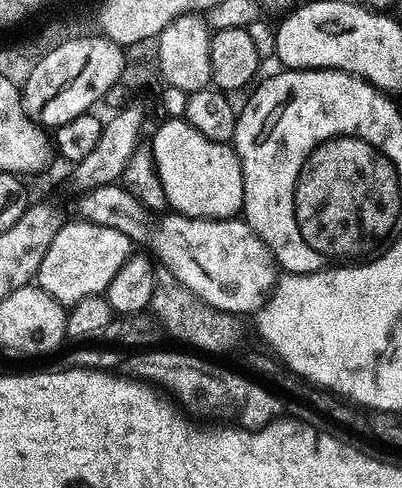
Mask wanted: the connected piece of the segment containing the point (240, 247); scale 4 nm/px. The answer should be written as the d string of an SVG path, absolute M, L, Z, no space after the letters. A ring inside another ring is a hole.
M166 211L150 229L150 245L158 252L159 259L170 268L174 276L171 278L177 284L189 289L194 296L201 297L204 304L225 313L253 314L261 306L276 277L276 262L270 249L242 219L207 221L205 217L185 217L183 213Z

